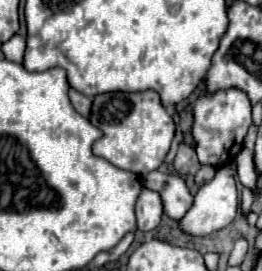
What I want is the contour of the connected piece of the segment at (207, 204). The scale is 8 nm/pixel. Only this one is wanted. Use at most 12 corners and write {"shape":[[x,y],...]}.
{"shape":[[222,167],[198,189],[180,221],[188,235],[210,235],[240,205],[234,171]]}

